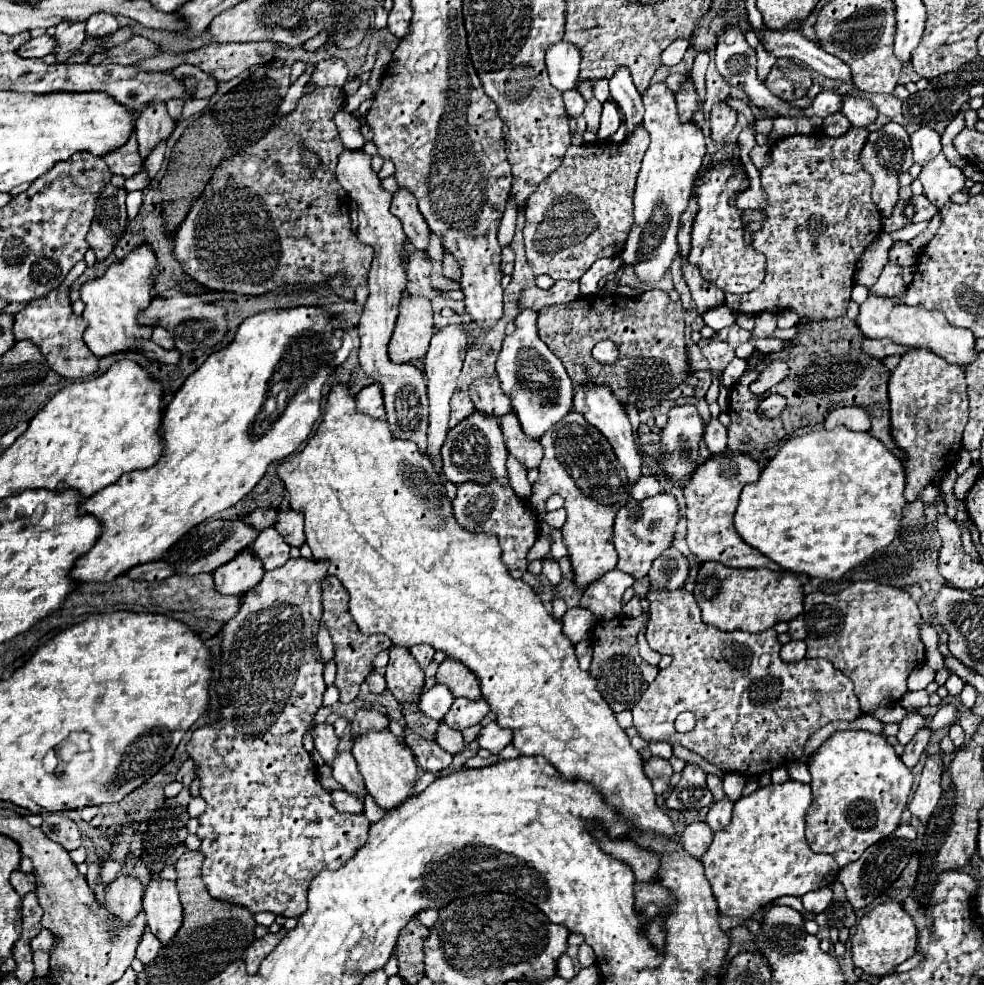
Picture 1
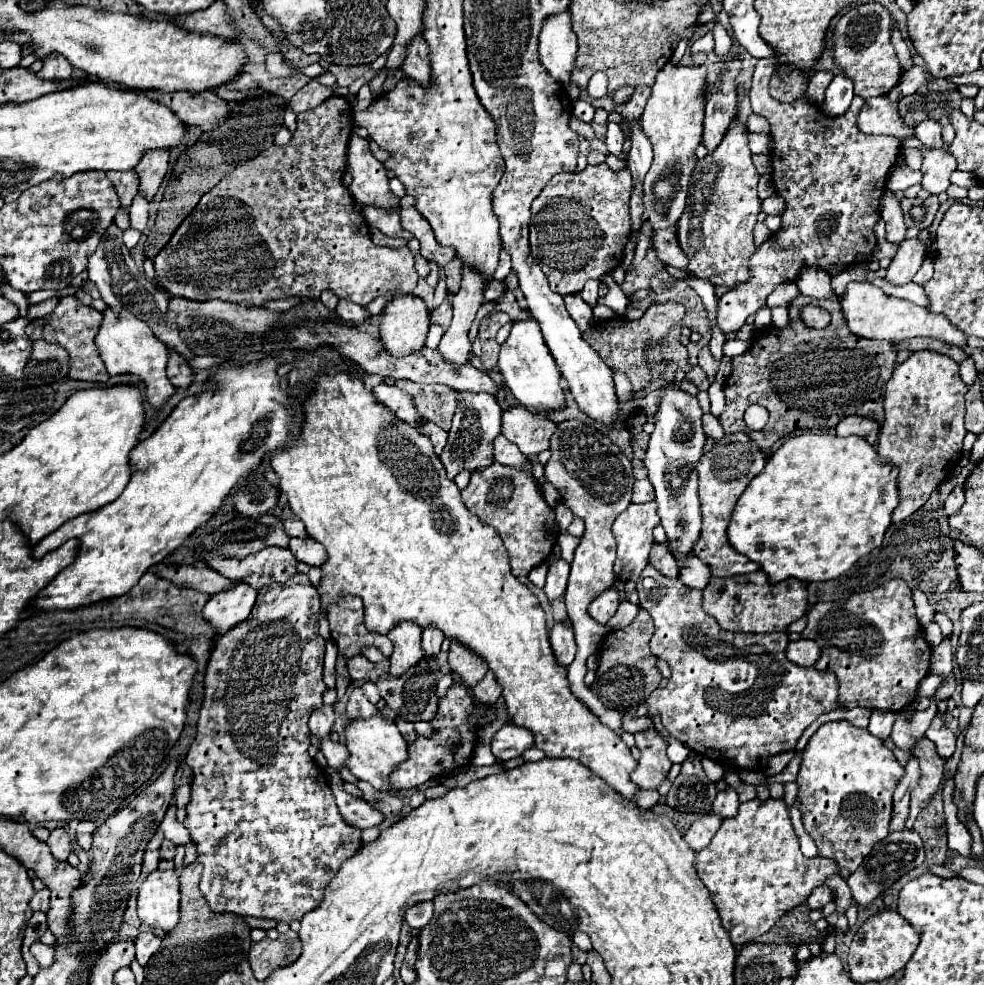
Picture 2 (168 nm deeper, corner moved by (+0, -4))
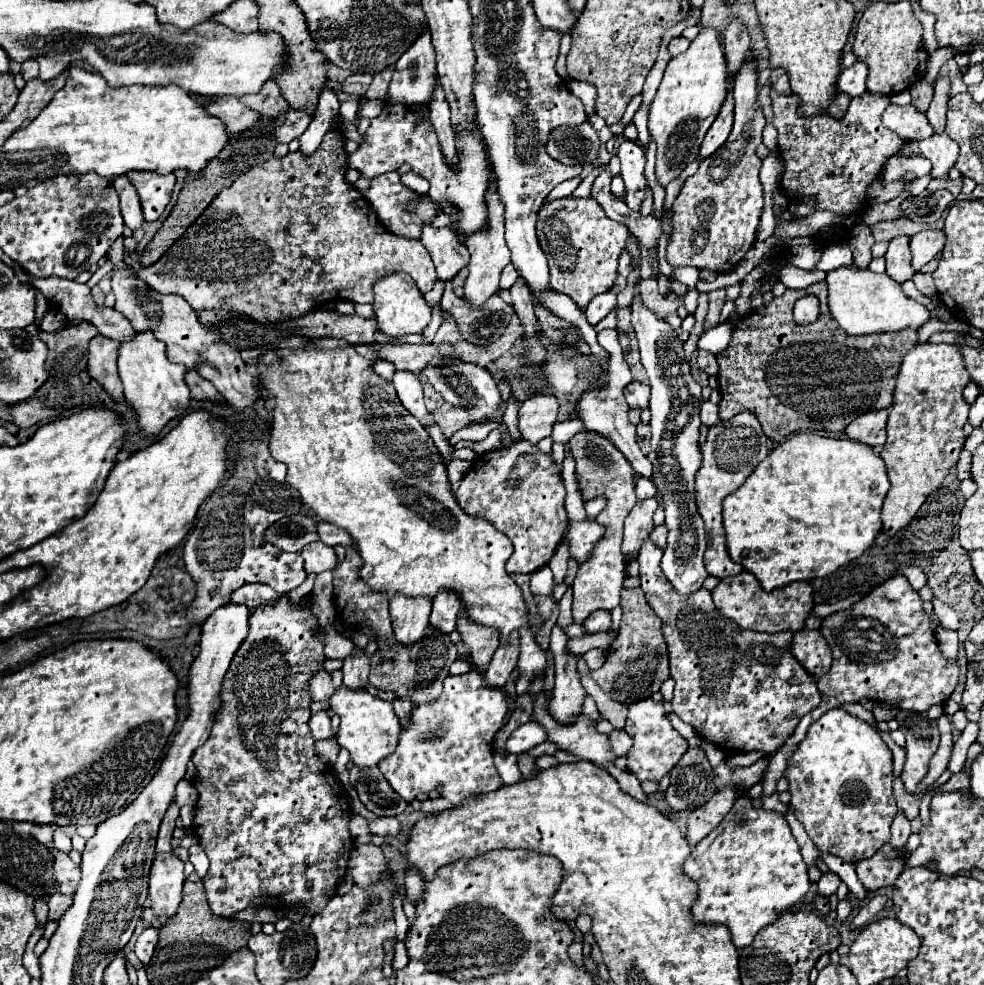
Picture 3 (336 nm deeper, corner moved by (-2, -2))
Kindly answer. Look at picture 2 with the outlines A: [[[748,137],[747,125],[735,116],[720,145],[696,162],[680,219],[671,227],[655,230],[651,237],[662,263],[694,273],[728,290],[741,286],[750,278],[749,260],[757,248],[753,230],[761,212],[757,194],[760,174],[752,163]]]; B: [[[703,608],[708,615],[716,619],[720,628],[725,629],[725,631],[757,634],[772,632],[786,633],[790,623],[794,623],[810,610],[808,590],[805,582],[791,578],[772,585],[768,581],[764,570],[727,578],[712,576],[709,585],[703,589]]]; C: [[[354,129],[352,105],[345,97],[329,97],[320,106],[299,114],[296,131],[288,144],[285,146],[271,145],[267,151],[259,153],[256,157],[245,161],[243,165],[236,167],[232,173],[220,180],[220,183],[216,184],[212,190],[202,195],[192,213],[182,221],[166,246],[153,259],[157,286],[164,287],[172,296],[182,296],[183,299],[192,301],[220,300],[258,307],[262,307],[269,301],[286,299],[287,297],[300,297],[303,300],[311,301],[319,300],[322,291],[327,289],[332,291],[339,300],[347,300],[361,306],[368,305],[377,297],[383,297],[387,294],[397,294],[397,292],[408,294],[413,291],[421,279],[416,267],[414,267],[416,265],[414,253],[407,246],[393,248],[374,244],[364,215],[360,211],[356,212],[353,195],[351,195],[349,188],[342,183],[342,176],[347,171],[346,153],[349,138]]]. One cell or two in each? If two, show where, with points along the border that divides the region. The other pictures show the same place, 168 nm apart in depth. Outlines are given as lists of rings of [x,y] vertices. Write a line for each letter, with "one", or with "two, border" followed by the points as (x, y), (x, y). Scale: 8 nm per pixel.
A: two, border (675, 224), (675, 238), (687, 258), (688, 270)
B: one
C: one

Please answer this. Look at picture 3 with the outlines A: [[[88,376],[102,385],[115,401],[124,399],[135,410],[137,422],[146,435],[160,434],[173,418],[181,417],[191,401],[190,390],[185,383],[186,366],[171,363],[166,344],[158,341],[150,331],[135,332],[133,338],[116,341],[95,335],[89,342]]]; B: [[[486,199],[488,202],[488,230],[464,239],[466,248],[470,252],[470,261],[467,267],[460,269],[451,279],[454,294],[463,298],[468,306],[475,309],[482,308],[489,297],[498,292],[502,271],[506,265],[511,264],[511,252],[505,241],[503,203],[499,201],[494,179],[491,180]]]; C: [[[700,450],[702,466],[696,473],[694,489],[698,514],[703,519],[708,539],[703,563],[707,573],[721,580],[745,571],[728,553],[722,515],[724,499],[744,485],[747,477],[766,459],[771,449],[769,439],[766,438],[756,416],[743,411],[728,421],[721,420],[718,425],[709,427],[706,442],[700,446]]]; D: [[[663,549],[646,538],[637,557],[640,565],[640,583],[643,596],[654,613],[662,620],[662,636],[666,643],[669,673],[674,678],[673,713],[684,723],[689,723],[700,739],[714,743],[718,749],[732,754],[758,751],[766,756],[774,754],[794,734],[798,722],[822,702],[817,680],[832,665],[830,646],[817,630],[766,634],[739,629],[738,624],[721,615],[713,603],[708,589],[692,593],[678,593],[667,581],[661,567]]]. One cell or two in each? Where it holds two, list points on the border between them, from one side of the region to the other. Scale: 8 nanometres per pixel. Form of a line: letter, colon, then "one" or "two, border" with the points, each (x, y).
A: two, border (119, 342), (116, 350), (116, 370), (122, 386), (122, 394), (125, 398)
B: two, border (467, 267), (466, 277), (462, 286), (463, 297)
C: one
D: two, border (793, 632), (789, 651), (816, 680)

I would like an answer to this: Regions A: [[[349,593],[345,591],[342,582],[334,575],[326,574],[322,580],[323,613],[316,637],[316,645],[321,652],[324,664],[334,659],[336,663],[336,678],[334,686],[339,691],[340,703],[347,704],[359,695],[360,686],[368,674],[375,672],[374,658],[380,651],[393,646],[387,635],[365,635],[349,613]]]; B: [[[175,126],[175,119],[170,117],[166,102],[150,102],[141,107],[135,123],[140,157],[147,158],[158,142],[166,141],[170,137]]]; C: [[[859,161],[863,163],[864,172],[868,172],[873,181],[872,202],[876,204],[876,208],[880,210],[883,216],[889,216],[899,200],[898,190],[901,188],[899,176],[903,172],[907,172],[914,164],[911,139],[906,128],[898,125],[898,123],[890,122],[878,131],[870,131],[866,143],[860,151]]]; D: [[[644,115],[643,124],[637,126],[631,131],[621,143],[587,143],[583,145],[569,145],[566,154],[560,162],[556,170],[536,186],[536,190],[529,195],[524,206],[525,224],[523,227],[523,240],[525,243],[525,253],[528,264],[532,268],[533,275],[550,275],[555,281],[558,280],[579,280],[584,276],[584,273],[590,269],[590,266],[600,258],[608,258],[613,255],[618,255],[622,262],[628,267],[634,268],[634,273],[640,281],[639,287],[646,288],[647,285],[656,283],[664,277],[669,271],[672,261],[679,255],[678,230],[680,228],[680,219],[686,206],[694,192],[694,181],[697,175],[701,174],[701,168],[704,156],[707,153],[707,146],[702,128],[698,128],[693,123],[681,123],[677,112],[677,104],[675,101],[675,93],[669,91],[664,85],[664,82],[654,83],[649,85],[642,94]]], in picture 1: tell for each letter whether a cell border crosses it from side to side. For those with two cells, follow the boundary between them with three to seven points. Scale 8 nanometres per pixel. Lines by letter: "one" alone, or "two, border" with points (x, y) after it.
A: two, border (320, 624), (327, 630), (331, 638), (334, 658)
B: one
C: one
D: two, border (643, 124), (648, 133), (649, 143), (636, 175), (632, 193), (632, 223), (619, 256)

